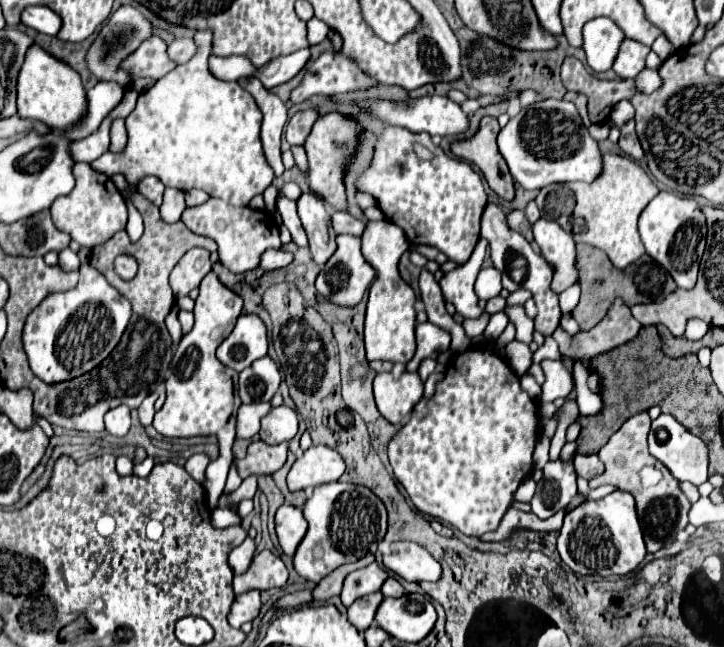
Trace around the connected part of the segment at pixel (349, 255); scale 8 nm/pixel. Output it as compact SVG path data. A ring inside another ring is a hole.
M340 234L340 236L336 236L336 244L338 244L336 252L324 264L322 272L316 278L316 288L322 296L332 300L334 304L358 304L376 276L374 268L364 260L364 256L360 252L360 240L356 236Z

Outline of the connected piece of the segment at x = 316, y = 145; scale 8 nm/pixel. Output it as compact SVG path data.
M332 112L332 114L326 114L326 116L322 116L314 122L312 132L308 134L308 138L304 142L306 156L308 156L308 184L334 210L344 210L344 206L346 206L346 202L344 202L344 184L342 184L342 176L344 176L342 166L354 152L358 132L360 132L360 128L354 120L350 120L350 118L346 118L338 112Z

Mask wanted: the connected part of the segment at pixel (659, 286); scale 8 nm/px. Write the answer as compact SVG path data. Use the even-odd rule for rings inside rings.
M576 244L576 268L580 274L580 302L578 306L572 310L572 318L582 326L582 330L592 328L594 324L598 324L606 312L606 308L612 304L612 300L616 296L620 296L626 306L632 304L642 304L642 302L652 302L652 300L660 300L664 296L664 284L670 278L668 272L658 266L648 254L644 254L638 262L632 262L626 268L616 268L612 266L612 262L608 260L608 256L590 244Z

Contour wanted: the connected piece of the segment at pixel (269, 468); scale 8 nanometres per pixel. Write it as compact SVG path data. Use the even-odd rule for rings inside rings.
M256 440L248 446L248 456L243 459L233 459L236 470L240 478L246 478L250 474L272 474L280 470L286 462L286 452L288 452L288 442L268 446L262 440Z

